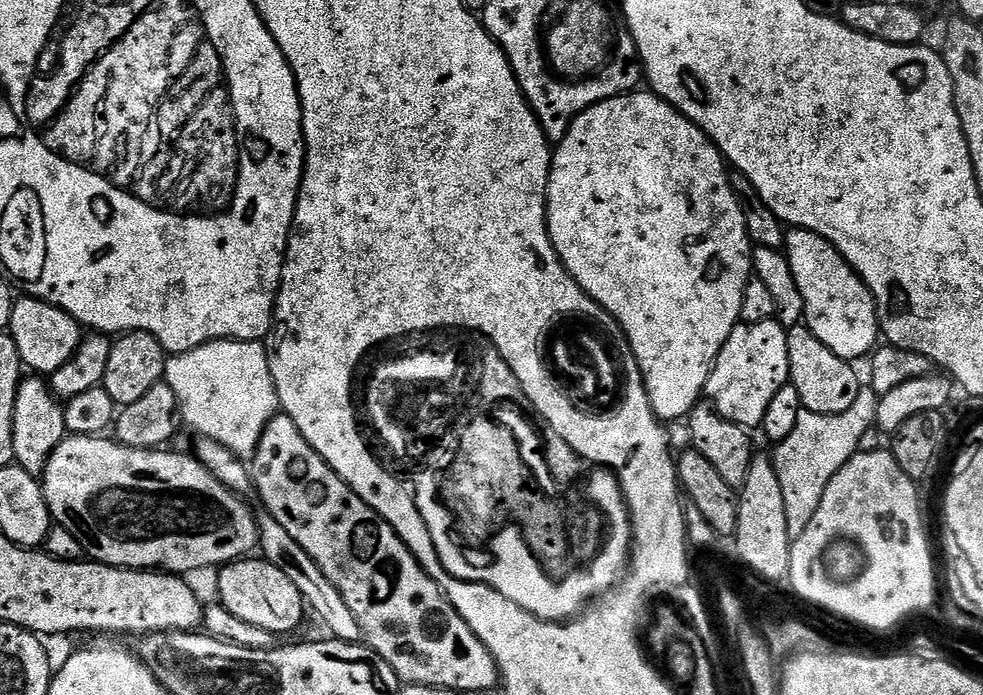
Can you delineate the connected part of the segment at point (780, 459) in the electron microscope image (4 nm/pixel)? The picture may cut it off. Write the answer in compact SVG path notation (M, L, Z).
M870 386L861 387L858 398L854 398L854 406L837 416L814 414L803 410L797 411L796 421L788 432L788 437L776 448L774 463L778 482L782 482L782 498L786 498L786 518L788 519L788 535L795 538L810 526L810 518L814 518L814 510L818 510L818 502L822 502L822 494L826 486L846 466L846 462L861 451L864 435L876 422L876 391Z

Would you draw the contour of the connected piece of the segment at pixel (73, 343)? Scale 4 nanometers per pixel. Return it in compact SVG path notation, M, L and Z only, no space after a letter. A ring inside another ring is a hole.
M21 295L13 303L7 331L14 338L14 346L18 346L21 365L25 369L33 368L36 374L51 374L66 366L82 339L82 326L73 316L45 300L26 295Z

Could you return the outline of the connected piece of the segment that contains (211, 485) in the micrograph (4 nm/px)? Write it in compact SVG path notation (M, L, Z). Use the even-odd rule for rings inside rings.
M65 435L54 454L50 454L42 477L49 517L59 527L70 530L95 563L108 564L111 568L188 574L184 572L200 572L203 568L216 570L251 557L257 551L260 535L253 509L248 509L241 497L214 478L195 455L127 448L115 439L104 439L108 438Z

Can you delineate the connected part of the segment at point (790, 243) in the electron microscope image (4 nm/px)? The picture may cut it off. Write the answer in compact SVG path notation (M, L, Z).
M805 228L787 229L783 251L790 262L790 270L794 270L794 282L798 282L798 290L802 290L803 323L822 343L830 346L838 358L856 362L859 356L867 357L881 339L880 323L874 298L860 275L829 240Z

